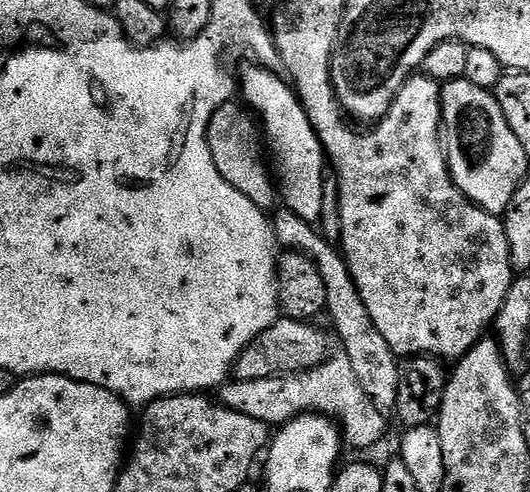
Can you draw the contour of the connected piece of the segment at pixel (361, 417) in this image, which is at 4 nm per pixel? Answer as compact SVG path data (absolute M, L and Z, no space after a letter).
M340 352L307 371L266 379L232 380L219 387L219 401L238 412L248 413L267 426L281 426L307 412L329 415L341 425L347 441L356 448L370 448L384 436L388 426L385 411L373 401L359 380L347 354Z

